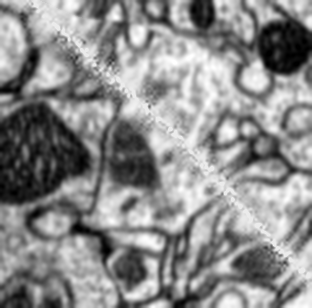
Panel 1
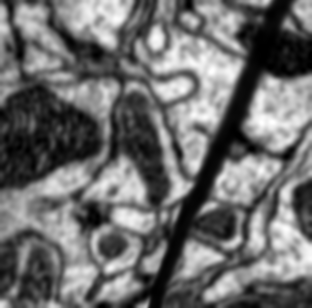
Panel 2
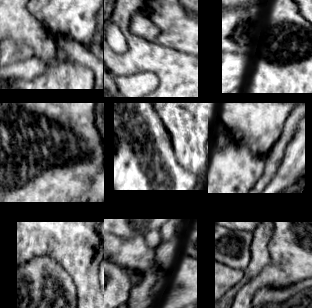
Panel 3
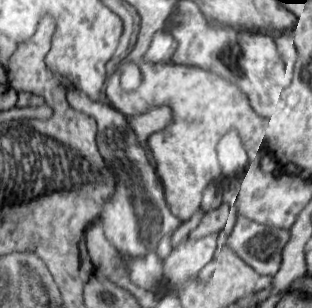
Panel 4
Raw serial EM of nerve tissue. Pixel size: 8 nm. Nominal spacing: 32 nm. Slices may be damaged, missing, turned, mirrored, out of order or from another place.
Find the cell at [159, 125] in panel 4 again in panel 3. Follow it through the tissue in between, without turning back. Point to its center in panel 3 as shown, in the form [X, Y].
[133, 88]

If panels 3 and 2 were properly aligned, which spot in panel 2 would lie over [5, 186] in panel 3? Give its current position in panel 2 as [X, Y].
[15, 179]

